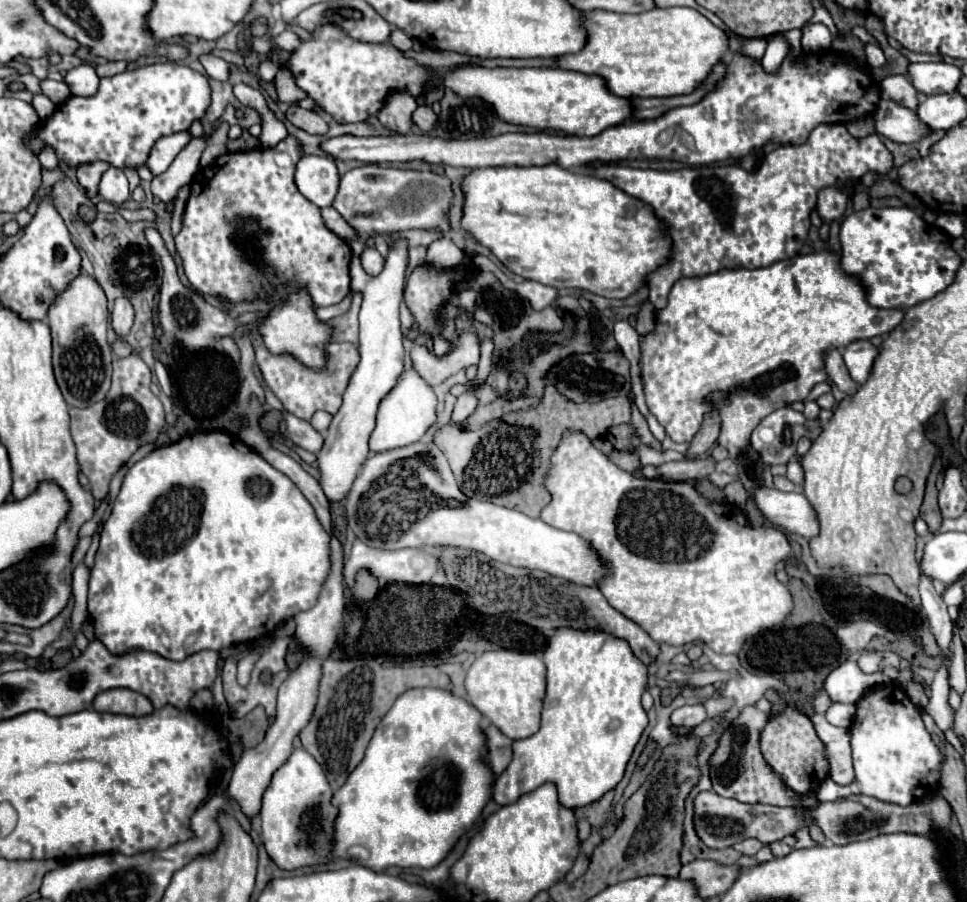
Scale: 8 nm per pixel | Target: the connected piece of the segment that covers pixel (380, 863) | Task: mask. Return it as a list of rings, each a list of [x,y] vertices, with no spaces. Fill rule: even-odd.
[[[417,687],[401,693],[391,709],[379,721],[363,761],[347,777],[347,783],[333,795],[333,805],[339,809],[335,821],[335,855],[341,859],[359,859],[361,865],[383,871],[391,865],[431,869],[439,865],[457,845],[459,837],[467,833],[481,817],[483,807],[491,801],[495,773],[483,761],[487,755],[487,737],[481,729],[483,715],[465,699],[453,695],[449,689]],[[437,763],[453,763],[461,769],[459,797],[447,809],[427,811],[417,797],[419,781],[435,769]]]

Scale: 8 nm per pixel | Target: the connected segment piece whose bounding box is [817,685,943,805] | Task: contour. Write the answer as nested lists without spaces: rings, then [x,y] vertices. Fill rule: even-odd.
[[[885,685],[881,689],[873,689],[855,703],[855,709],[851,725],[855,779],[849,785],[821,783],[817,787],[819,801],[837,801],[853,793],[865,793],[881,801],[909,805],[911,801],[919,801],[927,793],[939,789],[939,765],[943,765],[943,753],[939,753],[939,747],[927,733],[921,709],[911,703],[901,687]],[[887,695],[895,695],[895,699]]]

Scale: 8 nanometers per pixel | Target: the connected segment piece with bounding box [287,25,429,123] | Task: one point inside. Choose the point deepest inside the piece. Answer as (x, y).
(349, 79)

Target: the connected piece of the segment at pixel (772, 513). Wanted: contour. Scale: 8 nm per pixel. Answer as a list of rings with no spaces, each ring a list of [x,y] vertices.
[[[769,487],[753,491],[753,499],[761,513],[779,529],[787,529],[805,539],[819,535],[819,519],[811,503],[801,491],[783,493]]]

